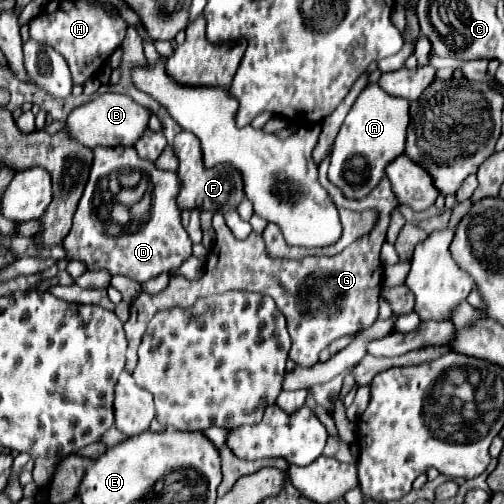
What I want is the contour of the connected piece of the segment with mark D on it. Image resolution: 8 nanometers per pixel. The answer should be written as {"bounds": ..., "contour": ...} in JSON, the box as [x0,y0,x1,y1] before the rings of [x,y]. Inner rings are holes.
{"bounds":[63,146,193,284],"contour":[[[133,146],[95,148],[89,180],[87,180],[83,198],[79,200],[77,212],[73,216],[73,228],[63,240],[67,258],[83,262],[89,270],[107,270],[109,274],[123,274],[141,284],[155,278],[161,272],[177,270],[191,256],[191,246],[193,246],[193,242],[189,240],[189,234],[185,232],[185,228],[181,224],[181,208],[177,206],[179,190],[181,190],[181,182],[177,180],[177,172],[159,170],[155,166],[155,162],[137,156],[137,150]],[[125,168],[143,170],[149,176],[151,186],[153,186],[151,214],[149,214],[149,220],[137,232],[129,232],[125,236],[107,236],[103,230],[103,222],[93,208],[95,184],[99,178],[109,176],[113,170],[125,170]]]}

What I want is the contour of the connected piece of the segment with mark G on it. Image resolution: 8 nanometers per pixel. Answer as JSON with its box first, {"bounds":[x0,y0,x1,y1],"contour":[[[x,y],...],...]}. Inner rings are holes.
{"bounds":[125,158,399,372],"contour":[[[326,158],[319,164],[319,182],[331,194],[336,207],[357,210],[357,212],[377,210],[377,228],[373,228],[373,232],[361,236],[361,240],[355,240],[353,244],[349,244],[349,248],[345,248],[343,252],[335,256],[309,256],[303,260],[283,260],[283,258],[271,258],[267,254],[261,234],[251,232],[245,240],[237,240],[233,232],[227,228],[223,214],[217,212],[213,216],[213,228],[217,234],[213,246],[221,251],[207,262],[207,272],[199,280],[173,276],[169,286],[163,292],[153,296],[143,292],[131,302],[129,320],[125,322],[125,332],[129,340],[127,364],[125,364],[127,372],[133,372],[137,364],[137,346],[141,342],[141,334],[145,332],[155,312],[173,308],[173,306],[189,308],[197,298],[225,292],[225,290],[261,292],[275,300],[277,308],[287,318],[287,328],[293,340],[289,358],[297,366],[317,364],[319,352],[327,348],[331,342],[335,342],[337,338],[345,334],[355,334],[377,320],[379,292],[381,292],[381,278],[383,278],[383,264],[379,260],[379,250],[381,250],[381,244],[385,242],[389,214],[399,204],[387,178],[383,178],[381,184],[377,184],[377,188],[373,188],[373,192],[365,196],[365,200],[345,200],[345,194],[327,178],[329,166],[330,158]]]}

